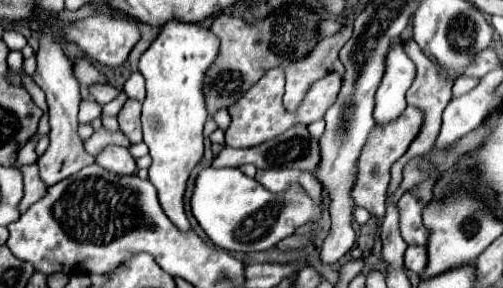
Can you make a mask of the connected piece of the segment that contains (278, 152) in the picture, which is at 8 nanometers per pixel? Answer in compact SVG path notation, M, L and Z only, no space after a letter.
M297 125L297 127L291 127L287 133L275 137L263 145L251 147L251 149L223 147L219 157L215 157L215 161L213 161L213 167L241 167L245 163L253 163L257 169L269 165L273 169L299 169L299 171L313 173L319 167L319 143L315 137L309 135L307 127Z

